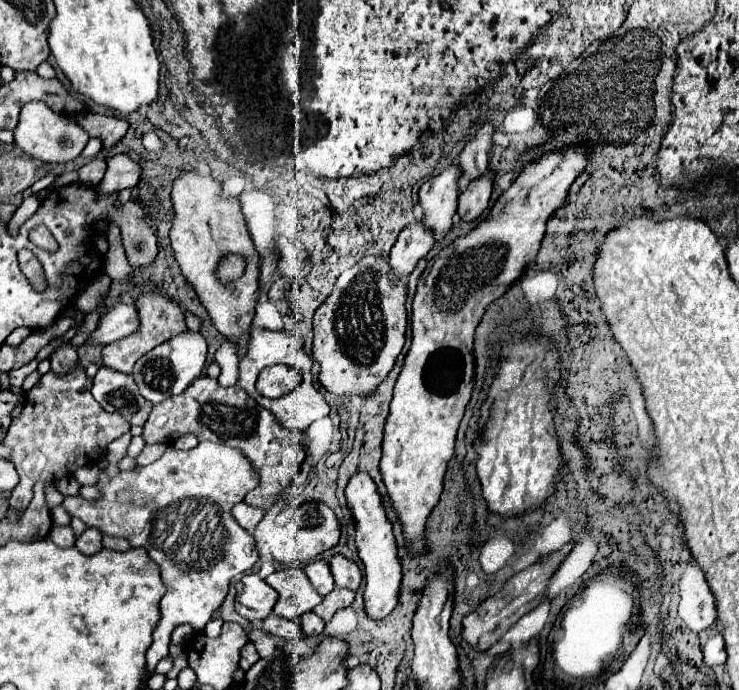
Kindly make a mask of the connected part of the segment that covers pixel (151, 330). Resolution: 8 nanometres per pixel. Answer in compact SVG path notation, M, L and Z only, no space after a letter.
M158 289L154 291L148 291L148 293L140 293L136 299L134 299L134 307L138 311L138 319L140 319L140 329L138 333L132 333L120 341L114 341L110 345L106 345L102 349L102 365L114 369L114 371L122 371L122 373L132 373L132 367L134 363L150 349L154 349L156 345L164 343L164 341L170 341L172 337L188 331L186 327L186 309L170 299L166 293L160 293Z

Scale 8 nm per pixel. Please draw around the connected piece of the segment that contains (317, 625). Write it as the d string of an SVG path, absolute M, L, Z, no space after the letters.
M312 611L304 613L302 615L302 631L308 637L316 637L316 635L320 635L324 631L324 621L316 613L312 613Z

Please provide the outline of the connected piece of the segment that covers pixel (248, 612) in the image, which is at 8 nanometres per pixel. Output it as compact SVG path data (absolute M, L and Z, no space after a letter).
M256 573L244 575L240 580L238 600L235 609L238 614L250 622L264 620L270 615L274 603L276 603L276 593L270 589L264 579L260 579Z

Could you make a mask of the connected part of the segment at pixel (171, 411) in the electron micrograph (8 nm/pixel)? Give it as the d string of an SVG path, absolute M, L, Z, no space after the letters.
M206 375L198 377L198 381L194 381L182 395L152 405L150 417L144 423L142 439L146 443L174 443L184 433L194 433L200 441L216 441L234 447L254 463L259 482L244 498L244 502L251 506L266 507L276 503L306 459L306 449L296 441L290 429L278 423L274 413L262 409L244 389L236 385L220 387L216 379Z

